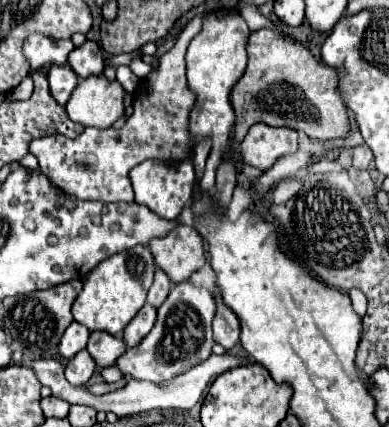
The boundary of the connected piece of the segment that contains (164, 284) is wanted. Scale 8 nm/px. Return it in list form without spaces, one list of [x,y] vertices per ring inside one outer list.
[[[157,268],[155,282],[153,282],[153,286],[149,288],[149,294],[147,294],[147,304],[151,304],[153,308],[159,308],[165,302],[169,290],[171,290],[171,280],[167,278],[167,274],[163,270]]]

